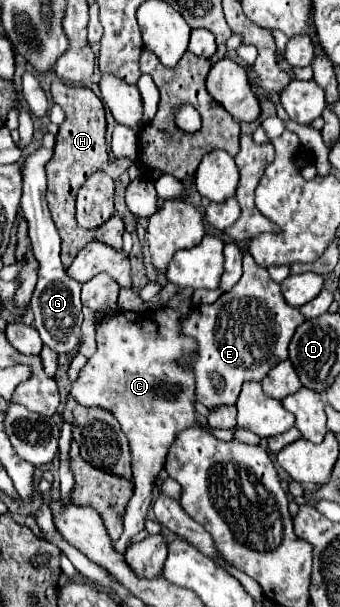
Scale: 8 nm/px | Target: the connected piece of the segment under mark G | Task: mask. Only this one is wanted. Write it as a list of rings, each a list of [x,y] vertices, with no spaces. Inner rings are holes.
[[[37,148],[25,162],[23,168],[23,196],[21,196],[21,210],[25,220],[29,222],[29,238],[31,238],[31,246],[35,252],[35,258],[39,260],[39,282],[37,288],[33,292],[31,298],[31,310],[35,314],[35,322],[33,326],[37,328],[37,332],[41,332],[41,338],[45,342],[45,346],[49,346],[51,350],[55,350],[57,354],[73,354],[79,348],[81,342],[81,322],[83,322],[83,314],[81,314],[81,300],[79,300],[79,290],[81,284],[73,278],[69,278],[65,266],[61,264],[59,258],[59,234],[57,228],[51,220],[51,212],[47,208],[47,200],[45,200],[45,190],[47,190],[47,182],[45,182],[45,164],[51,158],[51,150],[47,148]]]

